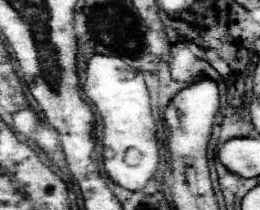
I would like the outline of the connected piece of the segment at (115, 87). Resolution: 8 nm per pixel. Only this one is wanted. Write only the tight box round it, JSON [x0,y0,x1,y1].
[84,55,158,189]

